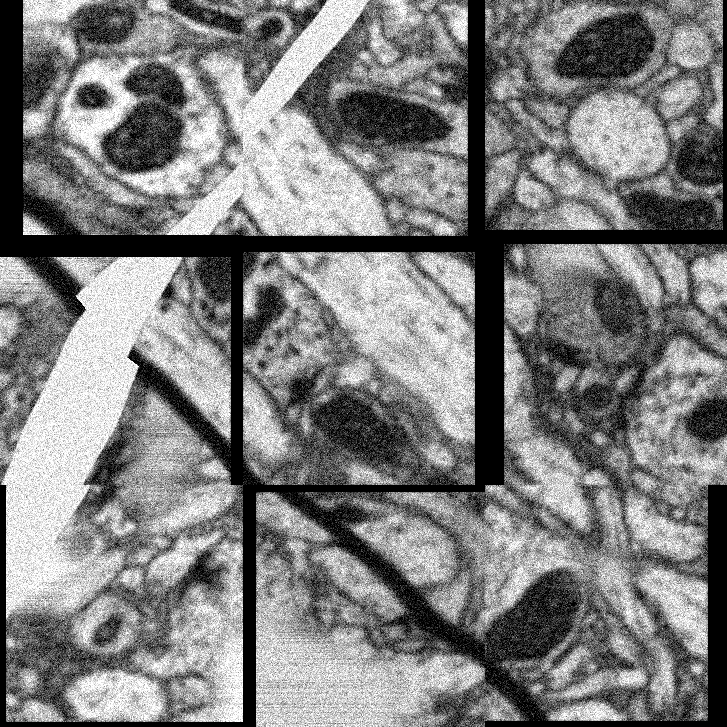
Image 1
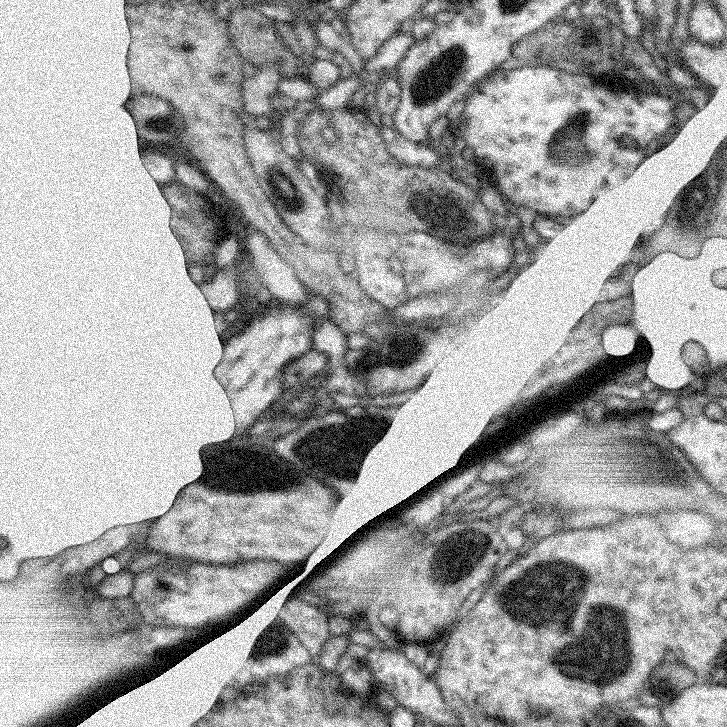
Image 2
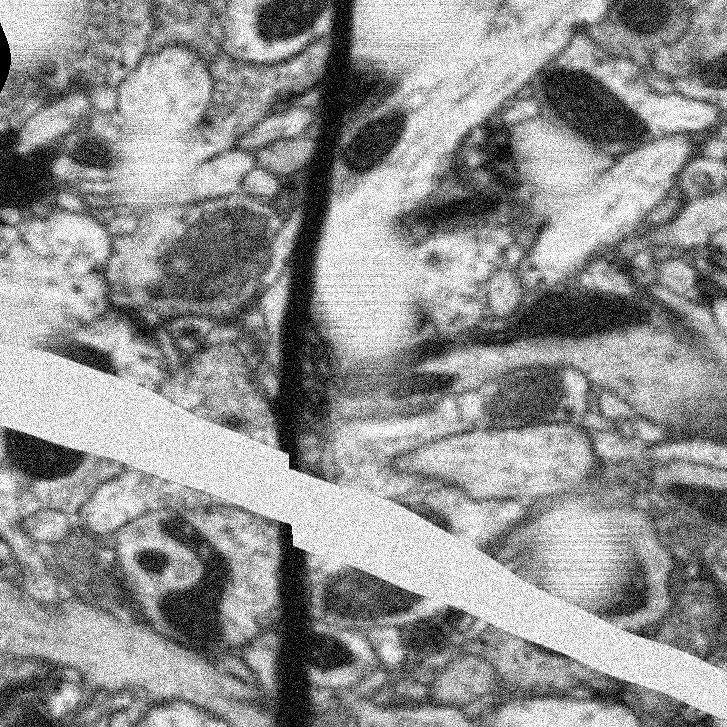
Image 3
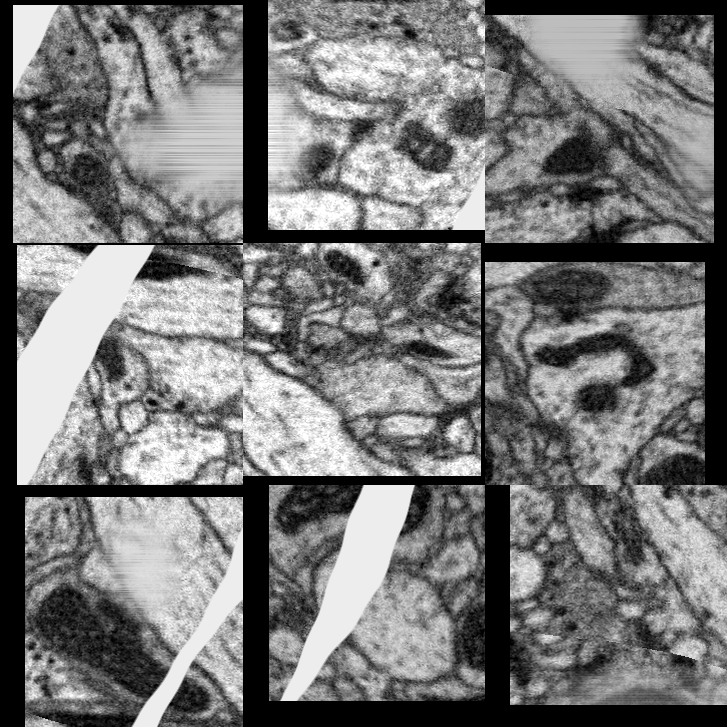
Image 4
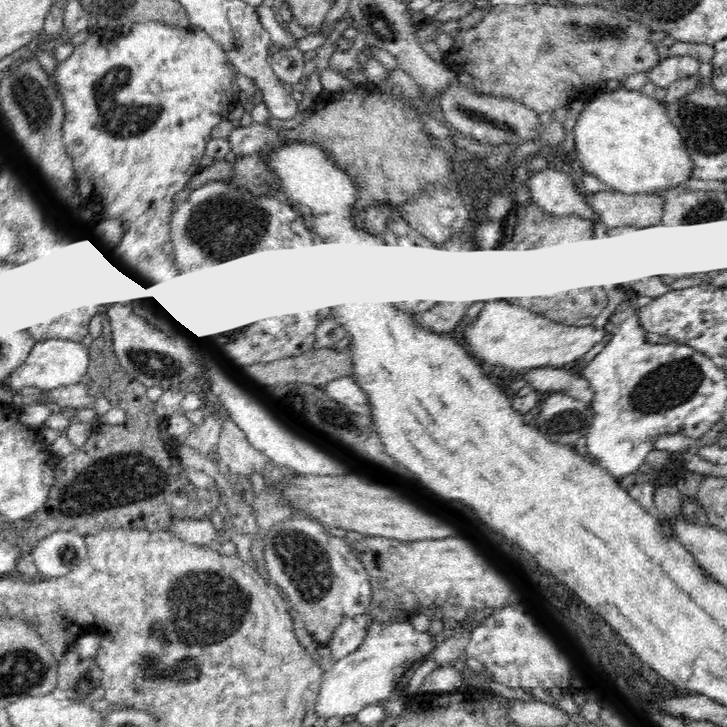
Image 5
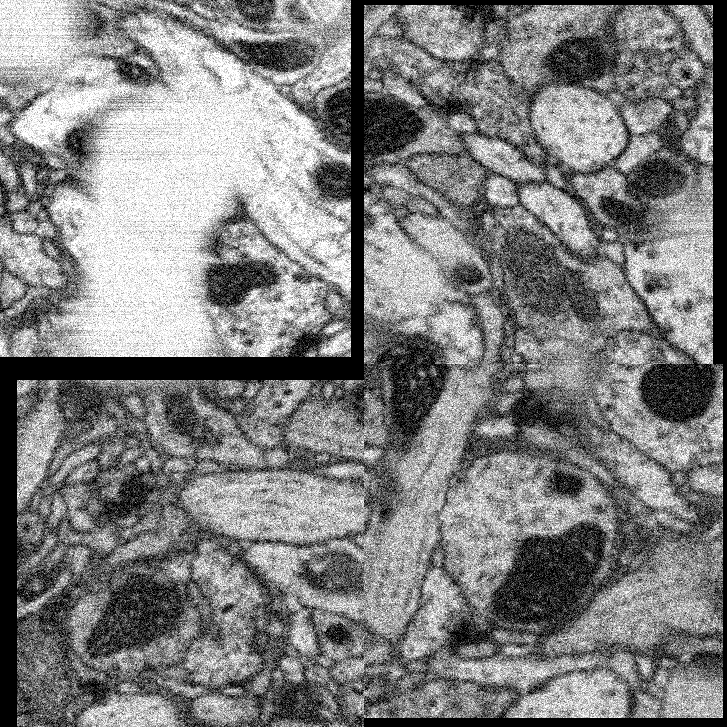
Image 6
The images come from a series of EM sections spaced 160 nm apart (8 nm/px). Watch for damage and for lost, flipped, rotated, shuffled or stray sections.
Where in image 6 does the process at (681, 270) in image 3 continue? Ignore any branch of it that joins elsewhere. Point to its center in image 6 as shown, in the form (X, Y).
(32, 449)

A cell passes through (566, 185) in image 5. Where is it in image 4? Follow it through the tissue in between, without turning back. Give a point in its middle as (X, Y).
(292, 648)

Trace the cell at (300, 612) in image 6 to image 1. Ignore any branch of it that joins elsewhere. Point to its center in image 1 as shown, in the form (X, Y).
(353, 643)

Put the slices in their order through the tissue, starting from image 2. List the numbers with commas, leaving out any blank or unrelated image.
2, 5, 4, 1, 6, 3

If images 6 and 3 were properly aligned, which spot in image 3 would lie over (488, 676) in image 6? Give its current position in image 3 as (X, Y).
(258, 709)

